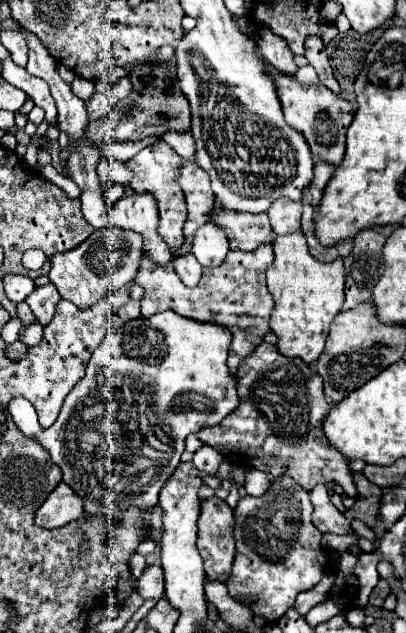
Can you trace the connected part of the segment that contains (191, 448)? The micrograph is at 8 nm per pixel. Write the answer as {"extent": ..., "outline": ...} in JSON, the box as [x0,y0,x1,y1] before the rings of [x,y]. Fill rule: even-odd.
{"extent":[181,434,203,462],"outline":[[[197,434],[187,436],[187,440],[185,440],[185,452],[183,452],[183,456],[181,456],[181,462],[189,462],[191,456],[193,456],[193,452],[195,452],[197,448],[201,448],[201,446],[203,446],[203,442],[197,438]]]}

